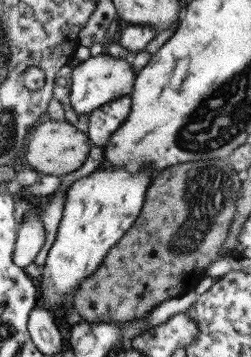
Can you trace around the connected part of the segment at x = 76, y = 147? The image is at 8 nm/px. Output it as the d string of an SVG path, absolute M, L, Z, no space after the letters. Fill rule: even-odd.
M50 119L31 129L30 140L22 154L33 171L40 175L62 178L63 175L82 166L91 144L88 142L87 136L78 131L75 125L66 120Z

